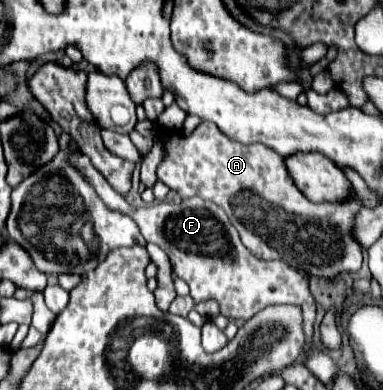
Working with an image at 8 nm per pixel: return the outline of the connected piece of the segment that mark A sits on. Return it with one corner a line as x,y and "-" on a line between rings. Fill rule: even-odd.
200,122
190,136
180,136
180,132
164,132
166,158
158,166
158,178
180,198
200,196
212,200
228,214
230,222
238,230
244,246
262,260
284,260
292,268
298,268
310,276
318,278
336,278
340,274
358,272
362,266
362,246
354,238
354,220
360,208
364,208
362,198
356,190
350,192
350,198
342,202
310,202
290,180
282,156
264,144
238,144
236,140
226,140
214,122
-
278,208
290,214
292,218
302,220
278,220

